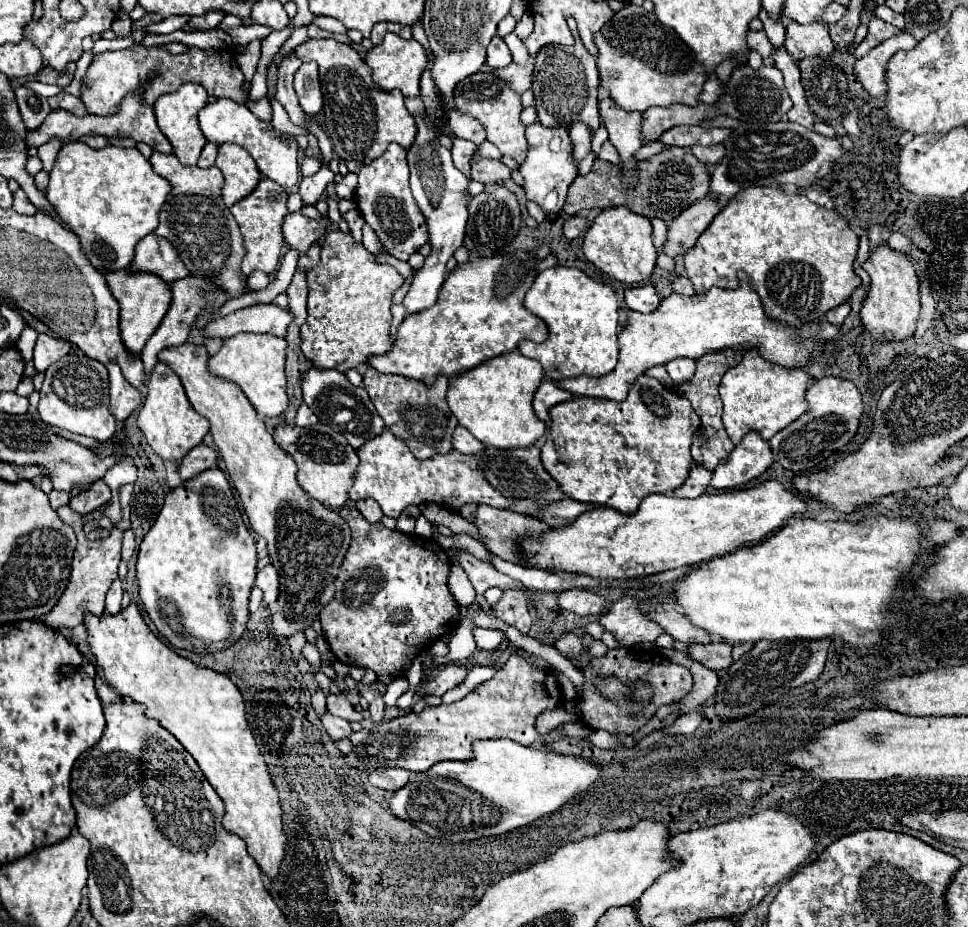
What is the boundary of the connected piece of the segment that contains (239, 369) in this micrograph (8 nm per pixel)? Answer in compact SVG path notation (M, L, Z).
M237 334L223 342L221 350L211 356L209 370L223 380L241 386L253 408L261 416L279 416L287 410L287 380L285 380L285 338L271 334Z

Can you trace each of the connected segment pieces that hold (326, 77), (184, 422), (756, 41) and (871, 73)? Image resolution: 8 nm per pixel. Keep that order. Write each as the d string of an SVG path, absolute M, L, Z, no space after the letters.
M333 38L307 40L295 48L297 58L303 62L317 62L319 80L323 92L323 130L331 138L333 152L341 160L357 160L369 164L379 158L391 142L409 148L415 140L415 120L403 104L399 90L383 92L371 80L371 68L359 58L359 54Z
M163 362L153 368L147 388L149 392L143 408L139 410L137 426L157 456L161 456L163 460L181 462L191 448L203 442L203 436L209 432L209 420L191 408L179 376L175 376L171 368L167 368Z
M753 30L747 32L747 44L749 44L751 50L757 50L763 58L769 58L771 52L773 52L773 46L767 40L767 36L765 36L763 30L759 30L759 32L753 32Z
M899 32L893 38L885 40L875 50L871 50L869 54L865 54L861 60L855 62L853 72L855 72L857 80L863 84L863 88L871 96L885 96L887 86L883 84L883 78L885 78L887 60L899 50L915 48L915 44L917 44L917 40L909 32Z

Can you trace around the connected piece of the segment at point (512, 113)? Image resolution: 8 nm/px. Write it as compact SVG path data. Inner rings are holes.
M485 70L477 72L475 76L469 76L467 80L463 80L463 84L459 84L459 88L455 88L455 106L461 112L467 112L477 120L481 120L481 124L487 130L487 140L493 142L501 150L501 154L515 158L519 164L525 160L527 140L525 140L525 126L519 118L519 114L523 112L523 104L521 96L505 80Z

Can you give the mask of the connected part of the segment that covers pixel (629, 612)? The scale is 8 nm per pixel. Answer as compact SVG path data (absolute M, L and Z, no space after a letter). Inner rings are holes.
M623 596L609 608L607 614L601 614L597 620L625 648L639 642L655 642L657 636L663 634L657 624L651 624L647 616L639 612L639 602L641 598Z

